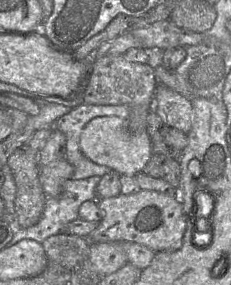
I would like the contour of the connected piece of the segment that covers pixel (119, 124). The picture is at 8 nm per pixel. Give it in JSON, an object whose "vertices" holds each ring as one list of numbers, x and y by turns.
{"vertices":[[101,116,90,120,81,132,79,148,90,161,128,176,142,172,152,156,152,144,146,131,130,131,126,119,120,117]]}

